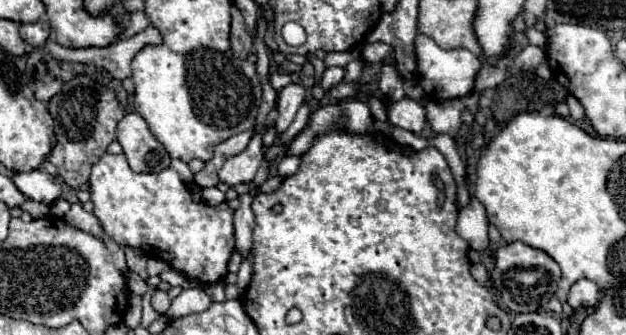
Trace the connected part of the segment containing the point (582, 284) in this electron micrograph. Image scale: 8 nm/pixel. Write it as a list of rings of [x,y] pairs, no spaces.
[[[580,279],[568,291],[568,305],[572,309],[578,309],[578,307],[594,307],[594,305],[598,305],[600,297],[602,297],[602,293],[600,293],[598,285],[594,285],[588,279]]]

